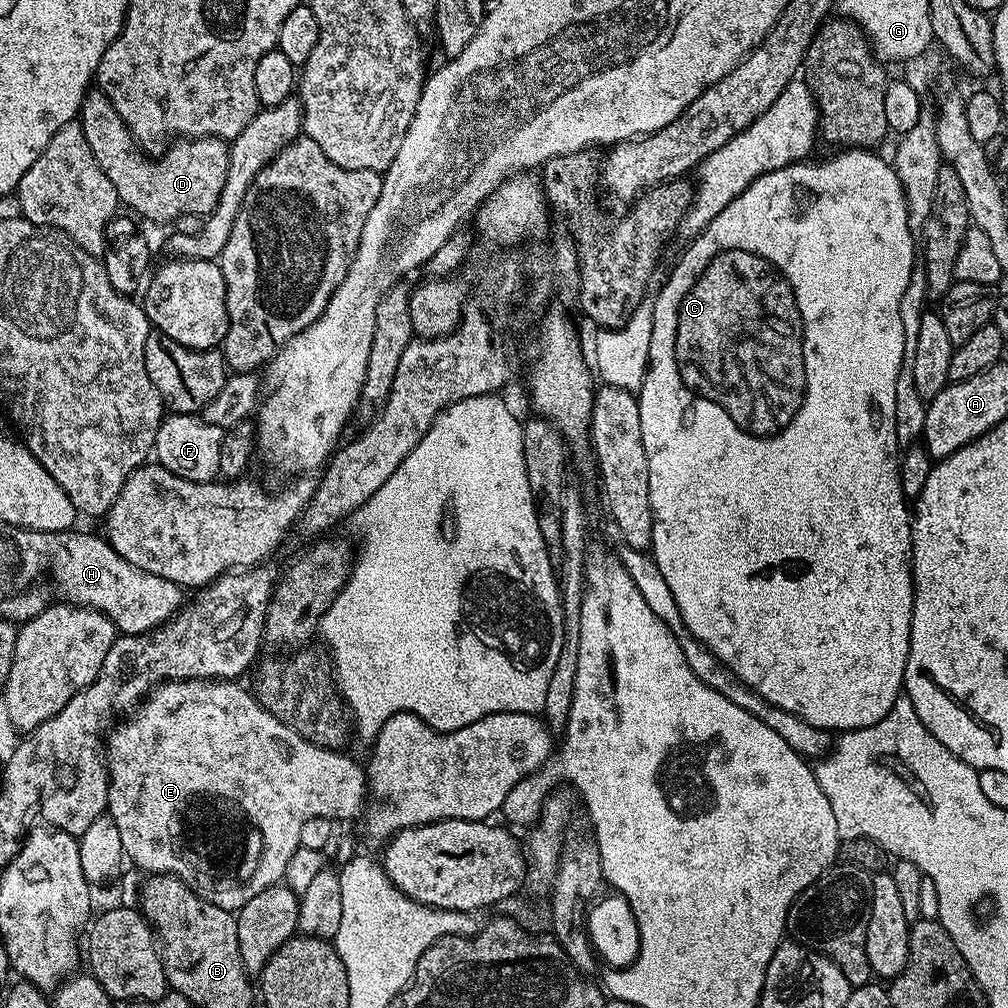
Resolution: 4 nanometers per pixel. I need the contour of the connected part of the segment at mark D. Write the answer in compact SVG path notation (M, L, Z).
M98 86L89 87L85 92L78 122L82 126L82 134L86 134L86 142L90 142L90 154L94 154L94 162L98 162L98 166L102 166L102 174L106 174L110 182L114 182L114 190L120 195L120 204L129 204L137 217L145 216L148 220L157 220L158 223L164 224L167 220L168 223L174 222L182 214L207 217L215 210L228 177L229 145L225 141L217 136L180 138L161 156L149 158L138 147L136 139L114 110L114 102L110 102L110 98L106 98L106 94Z

